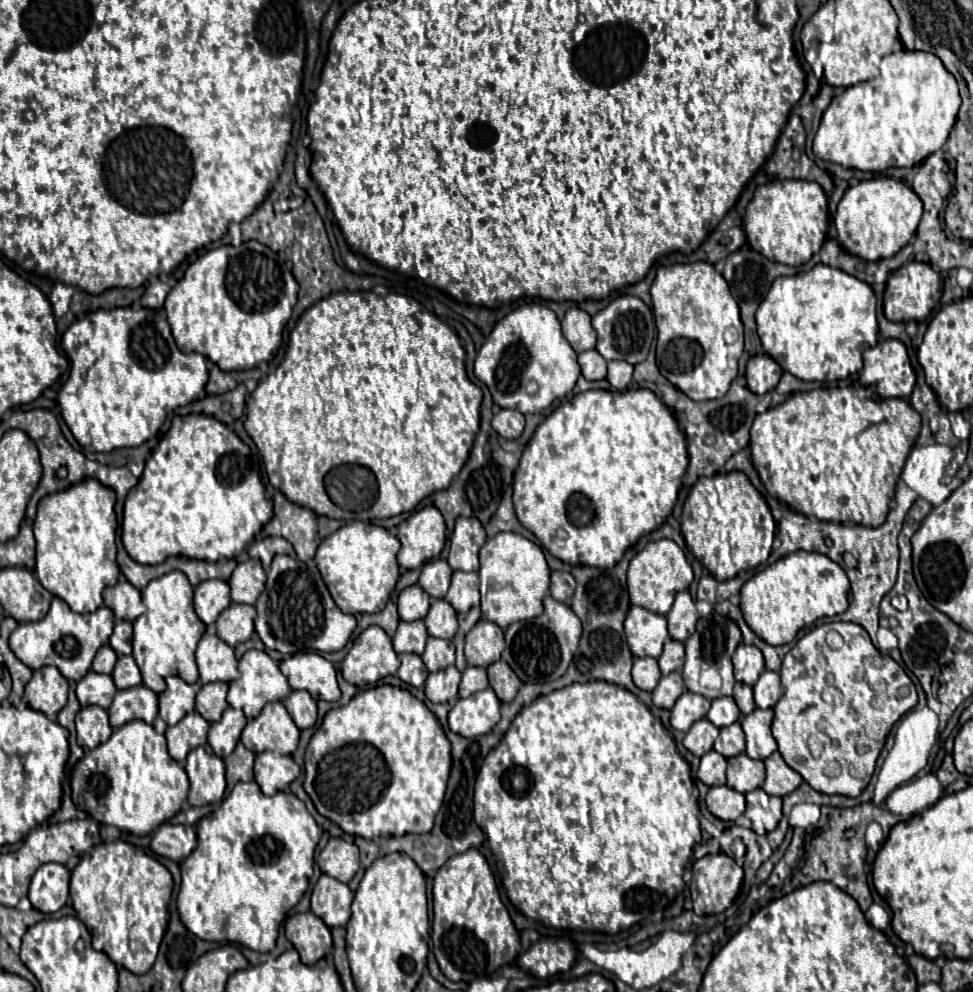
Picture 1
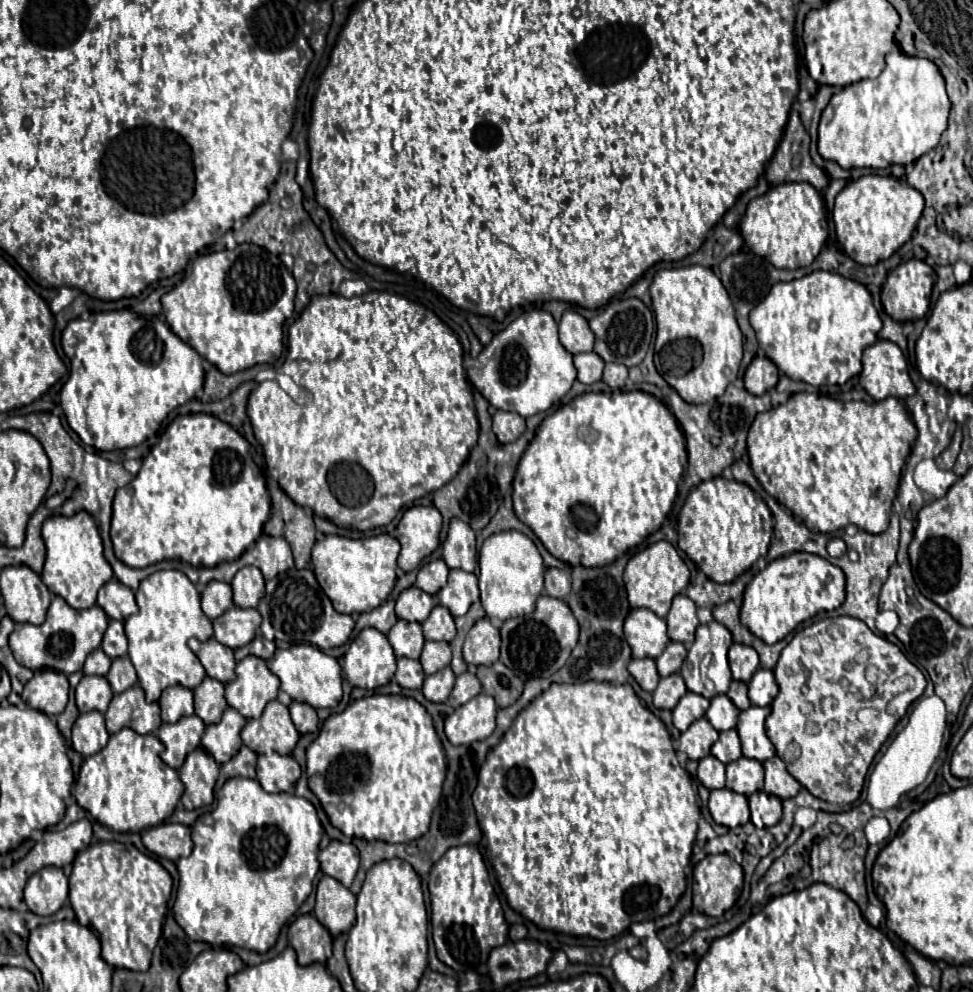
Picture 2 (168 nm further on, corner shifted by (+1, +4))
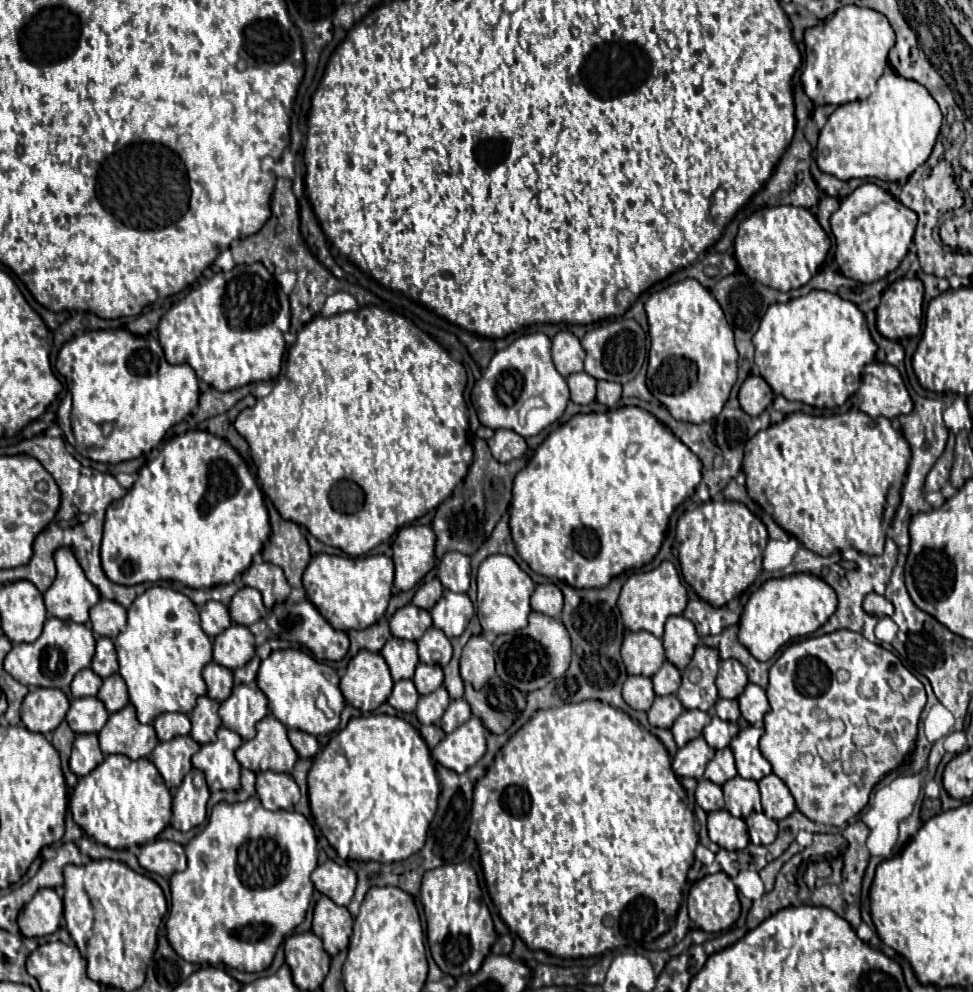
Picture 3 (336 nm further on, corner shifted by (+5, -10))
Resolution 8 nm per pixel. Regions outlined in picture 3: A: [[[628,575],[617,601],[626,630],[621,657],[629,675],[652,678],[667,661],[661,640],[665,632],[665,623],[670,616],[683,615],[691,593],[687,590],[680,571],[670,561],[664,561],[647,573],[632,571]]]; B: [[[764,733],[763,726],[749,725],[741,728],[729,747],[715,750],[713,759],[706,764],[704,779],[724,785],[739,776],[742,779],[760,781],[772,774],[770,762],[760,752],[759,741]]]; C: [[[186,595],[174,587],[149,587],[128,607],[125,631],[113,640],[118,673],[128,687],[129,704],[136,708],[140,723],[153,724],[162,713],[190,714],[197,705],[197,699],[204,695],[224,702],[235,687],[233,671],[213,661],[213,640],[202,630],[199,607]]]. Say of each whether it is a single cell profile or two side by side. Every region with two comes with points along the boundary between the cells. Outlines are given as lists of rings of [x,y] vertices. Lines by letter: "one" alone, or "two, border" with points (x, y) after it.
A: two, border (626, 631), (646, 630), (660, 638)
B: two, border (729, 747), (734, 761), (738, 775)
C: two, border (212, 660), (201, 671), (207, 694)

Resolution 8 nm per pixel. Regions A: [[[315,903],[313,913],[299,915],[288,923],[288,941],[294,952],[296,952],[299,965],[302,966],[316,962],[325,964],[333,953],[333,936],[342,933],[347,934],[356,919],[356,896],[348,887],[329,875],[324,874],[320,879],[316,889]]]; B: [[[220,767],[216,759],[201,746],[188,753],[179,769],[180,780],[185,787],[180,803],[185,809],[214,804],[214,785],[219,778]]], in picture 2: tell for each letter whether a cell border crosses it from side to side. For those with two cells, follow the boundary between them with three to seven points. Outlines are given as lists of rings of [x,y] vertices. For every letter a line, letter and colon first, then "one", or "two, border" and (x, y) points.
A: two, border (313, 913), (315, 918), (332, 936)
B: one

